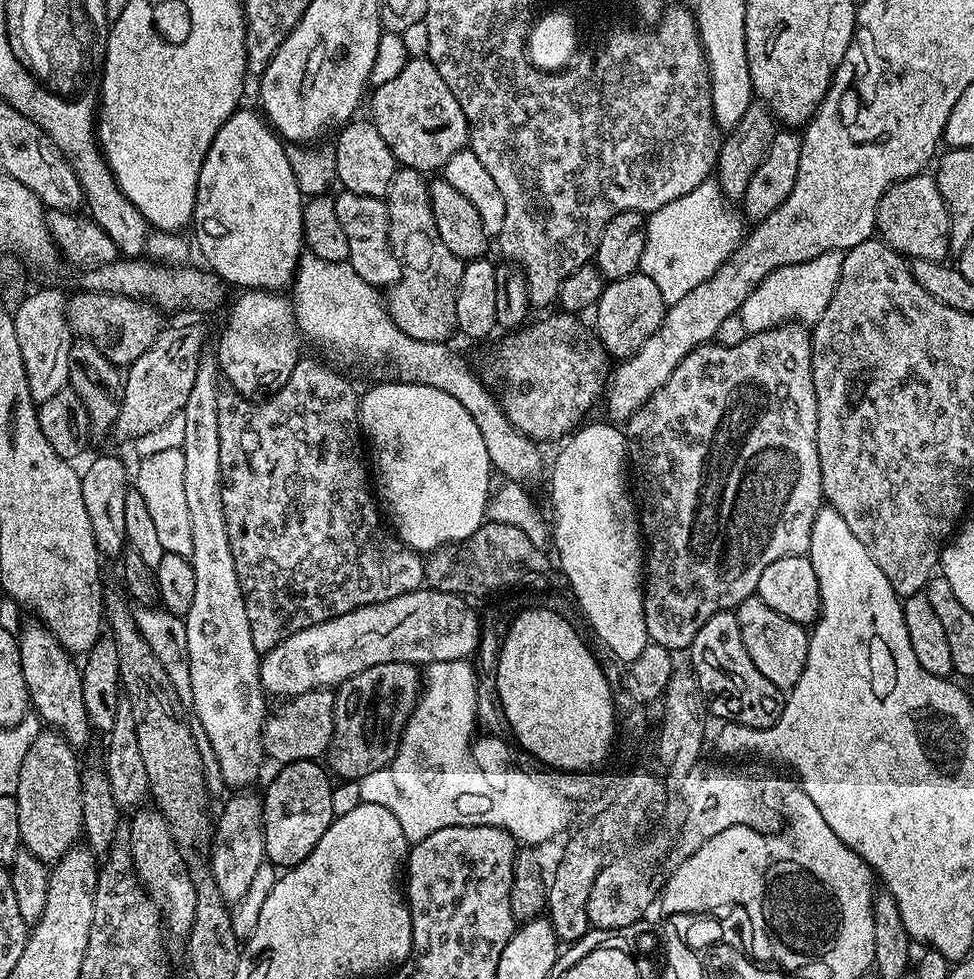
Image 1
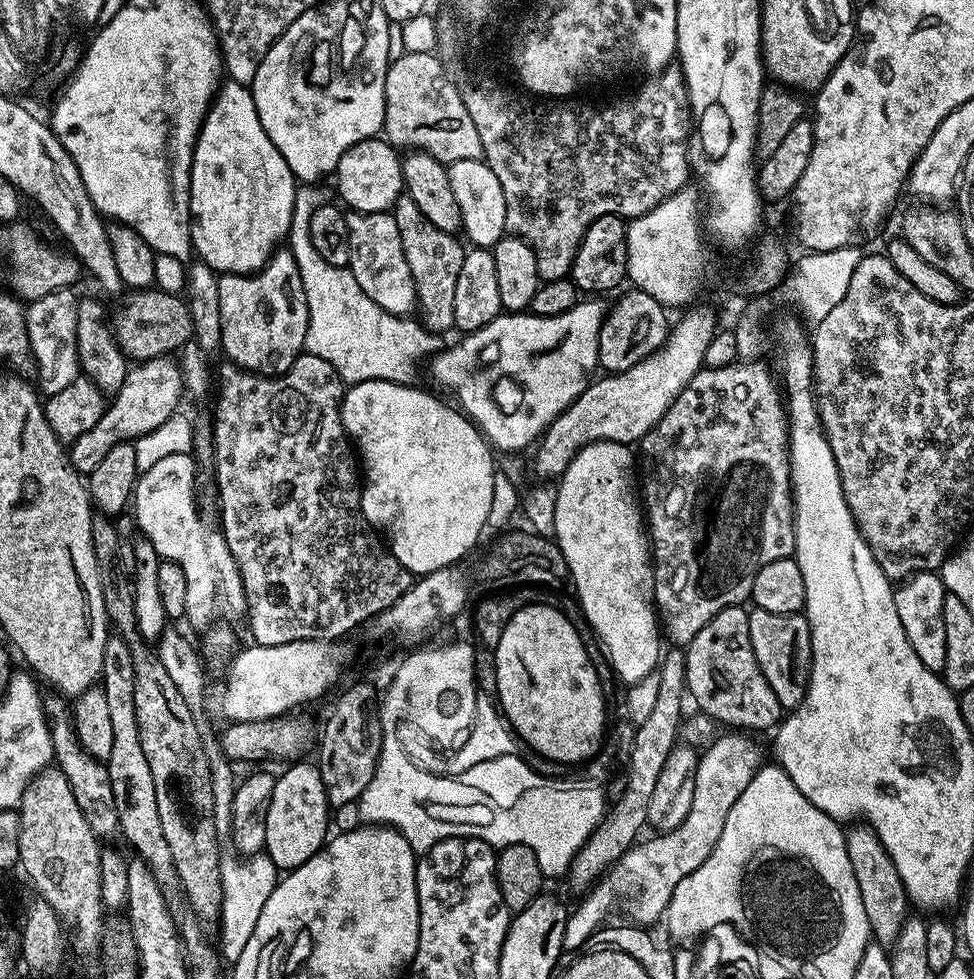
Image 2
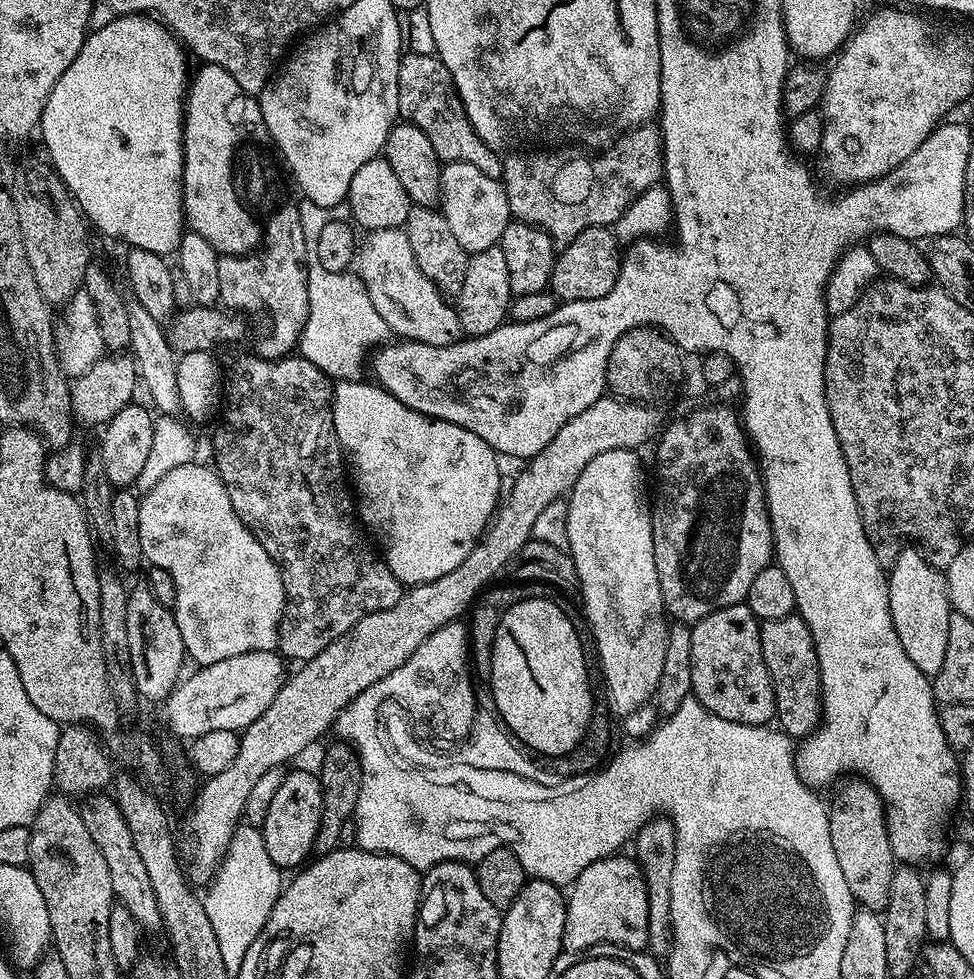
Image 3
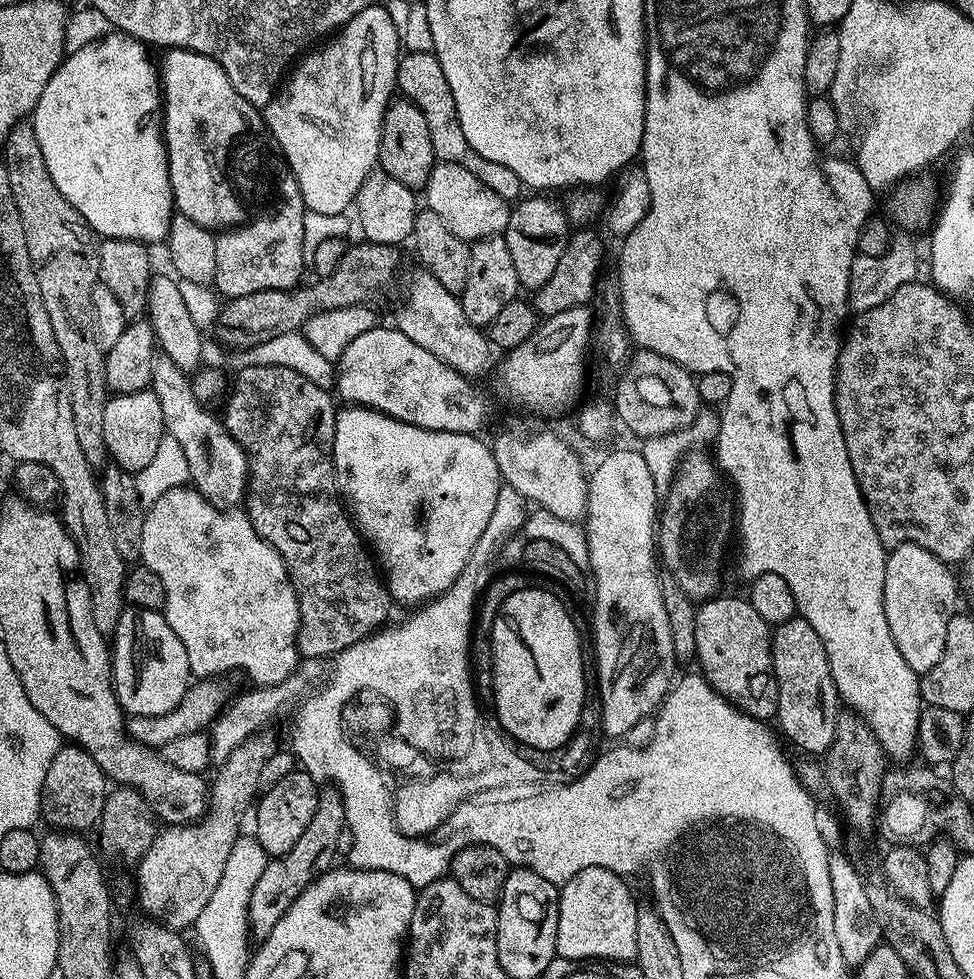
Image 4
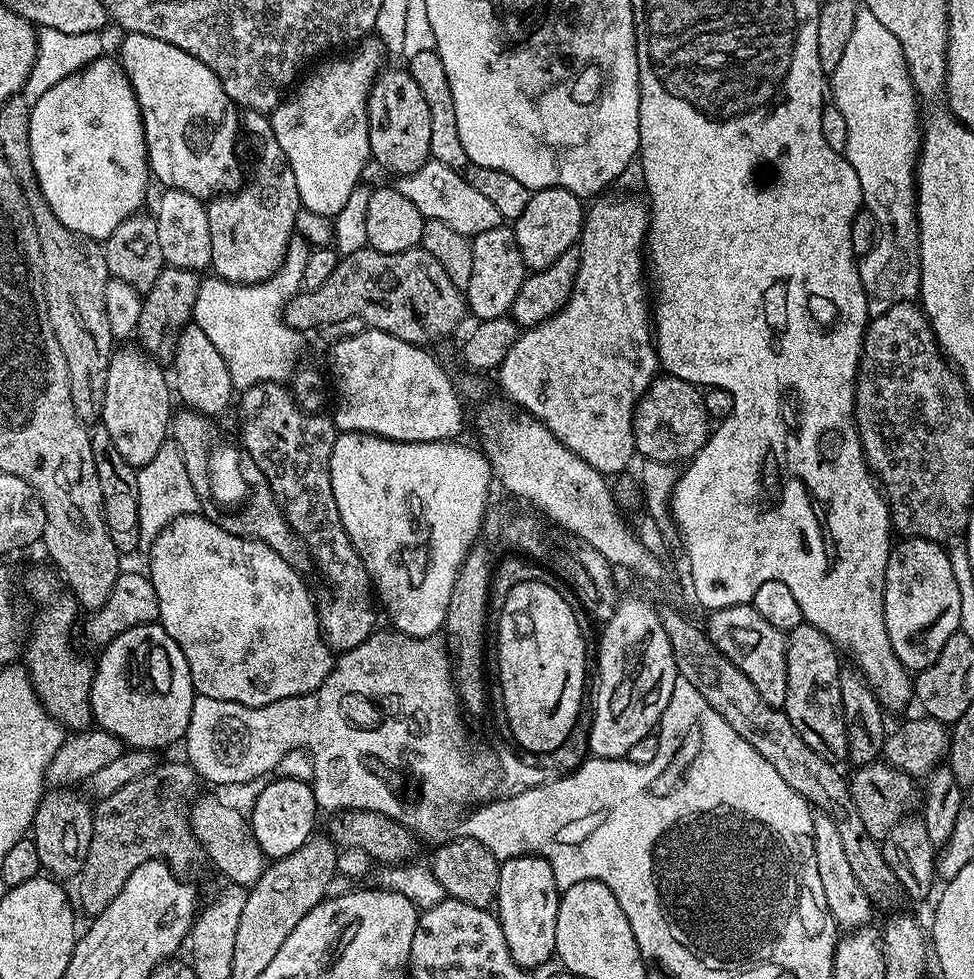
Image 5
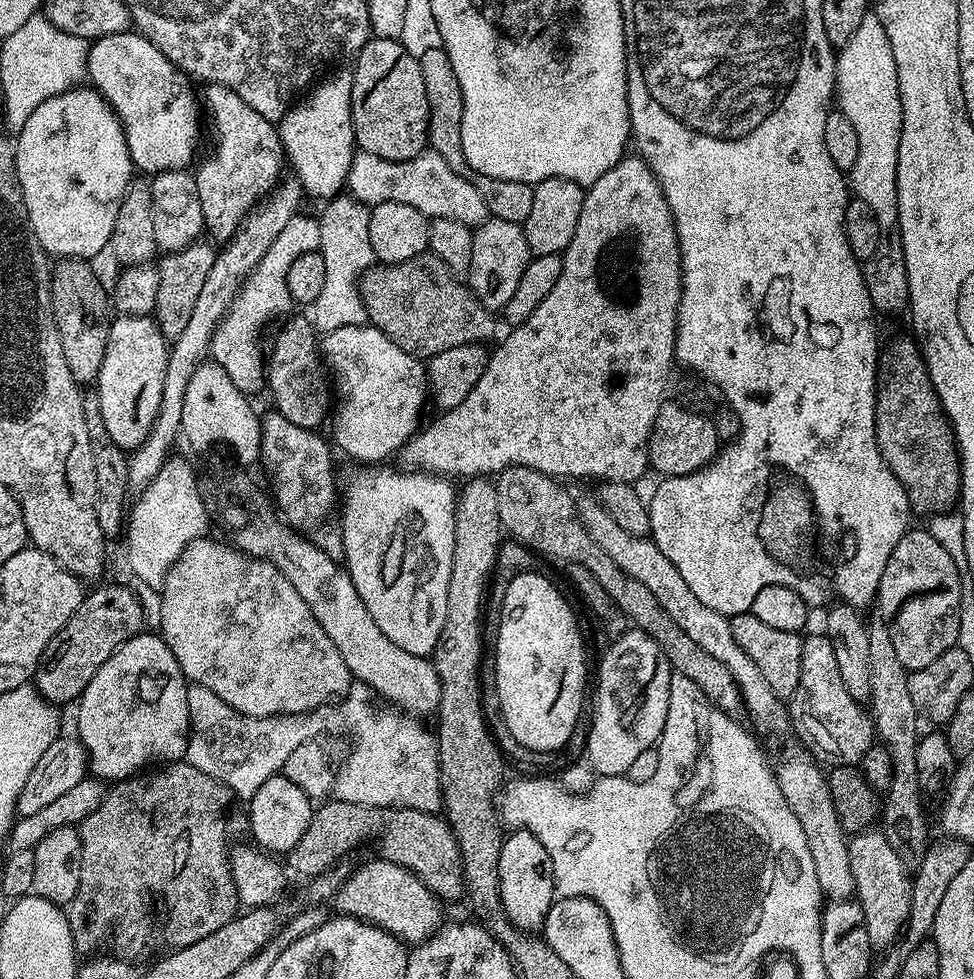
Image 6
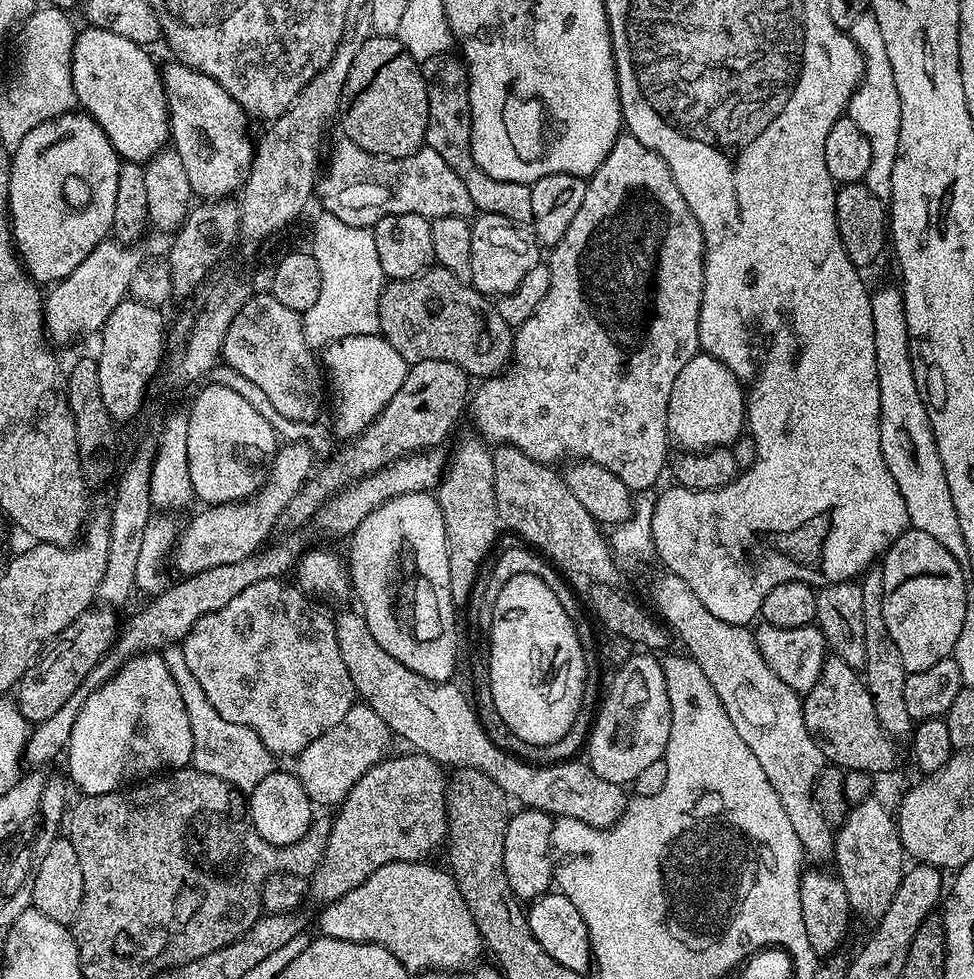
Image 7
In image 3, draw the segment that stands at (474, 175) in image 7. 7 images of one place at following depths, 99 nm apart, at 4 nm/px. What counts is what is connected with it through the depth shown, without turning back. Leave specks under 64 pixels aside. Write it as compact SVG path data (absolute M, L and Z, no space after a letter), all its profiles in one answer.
M411 51L401 55L397 72L397 92L400 116L407 123L418 126L418 130L422 130L426 138L430 138L430 146L434 146L434 154L438 154L441 162L470 162L470 166L478 166L478 170L482 170L482 174L490 178L500 180L503 177L503 159L489 144L482 142L474 126L470 126L470 118L466 118L466 110L454 82L439 56Z

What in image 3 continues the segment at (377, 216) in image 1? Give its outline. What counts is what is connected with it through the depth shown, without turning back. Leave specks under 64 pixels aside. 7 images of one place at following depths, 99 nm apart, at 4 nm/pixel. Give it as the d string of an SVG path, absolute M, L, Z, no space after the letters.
M403 228L374 230L367 233L359 241L354 268L370 294L370 302L374 302L374 310L382 314L382 322L386 322L389 333L396 335L397 332L400 335L397 337L404 340L417 340L420 344L430 346L446 346L461 339L460 319L456 316L455 307L449 303L440 289L430 282L430 278L422 274L418 258L414 258L414 250L410 250L410 238L404 233Z

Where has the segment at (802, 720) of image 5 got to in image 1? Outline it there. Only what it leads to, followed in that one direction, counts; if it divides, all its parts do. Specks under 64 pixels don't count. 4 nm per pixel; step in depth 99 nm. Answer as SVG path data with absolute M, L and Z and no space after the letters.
M760 596L746 598L735 609L738 627L742 630L742 643L746 645L746 654L750 654L750 662L758 666L765 678L770 678L774 686L781 690L791 690L802 678L802 670L808 657L809 629L798 622L790 622L778 610L770 610Z

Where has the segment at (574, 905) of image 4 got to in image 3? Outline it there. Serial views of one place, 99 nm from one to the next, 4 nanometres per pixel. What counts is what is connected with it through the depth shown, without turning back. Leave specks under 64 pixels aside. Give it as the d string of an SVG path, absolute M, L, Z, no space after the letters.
M613 854L598 862L590 862L582 874L572 881L566 896L566 926L564 948L574 953L583 953L583 948L595 944L616 945L626 949L647 949L648 946L648 893L644 891L644 872L631 855Z

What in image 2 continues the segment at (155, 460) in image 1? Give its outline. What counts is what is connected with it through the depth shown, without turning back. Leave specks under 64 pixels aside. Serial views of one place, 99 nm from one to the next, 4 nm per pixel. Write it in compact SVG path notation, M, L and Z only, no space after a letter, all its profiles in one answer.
M189 453L169 454L150 470L139 473L134 493L134 519L139 535L147 538L161 560L182 566L182 574L186 574L184 616L194 627L204 630L219 618L226 618L222 616L243 617L246 605L240 568L223 531L211 532L196 509L195 463Z

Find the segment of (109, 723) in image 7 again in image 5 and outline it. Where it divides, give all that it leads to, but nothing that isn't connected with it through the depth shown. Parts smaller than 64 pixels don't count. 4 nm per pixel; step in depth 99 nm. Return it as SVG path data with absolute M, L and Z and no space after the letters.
M159 623L134 626L109 644L103 645L100 661L97 659L92 674L92 719L101 729L112 732L129 749L150 748L161 750L171 744L179 745L190 726L190 710L194 706L196 696L190 678L190 666L186 662L186 654L166 634Z

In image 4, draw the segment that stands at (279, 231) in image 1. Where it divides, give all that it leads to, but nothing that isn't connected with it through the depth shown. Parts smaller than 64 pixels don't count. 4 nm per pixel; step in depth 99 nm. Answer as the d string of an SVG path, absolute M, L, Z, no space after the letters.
M169 48L163 56L164 61L159 61L158 64L162 89L162 127L164 146L168 151L168 177L175 211L190 218L192 222L198 222L198 226L203 228L235 228L240 225L240 208L236 208L236 200L228 196L228 188L224 188L224 180L220 180L220 152L224 152L228 136L236 136L236 132L247 128L259 129L262 124L261 113L253 104L246 102L238 90L234 90L234 82L226 78L226 70L222 70L214 58L206 58L185 48Z

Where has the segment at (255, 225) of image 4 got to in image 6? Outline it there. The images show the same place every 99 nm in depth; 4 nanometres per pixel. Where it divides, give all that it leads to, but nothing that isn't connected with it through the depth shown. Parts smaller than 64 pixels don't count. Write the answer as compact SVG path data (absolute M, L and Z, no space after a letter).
M208 84L205 89L205 92L202 92L202 108L206 113L207 123L208 120L212 123L212 153L195 165L194 175L198 186L198 202L202 202L202 218L207 235L212 235L213 237L209 237L213 241L227 242L236 233L240 223L248 217L249 210L280 183L280 171L286 168L284 147L277 125L262 118L258 110L246 106L246 102L242 102L242 98L234 94L234 90L221 84Z

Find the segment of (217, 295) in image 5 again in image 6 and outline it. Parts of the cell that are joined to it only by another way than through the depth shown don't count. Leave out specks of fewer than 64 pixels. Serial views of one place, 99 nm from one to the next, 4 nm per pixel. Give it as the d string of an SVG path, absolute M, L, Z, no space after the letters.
M299 212L286 222L285 227L274 238L269 250L263 255L261 262L245 280L237 300L232 304L212 336L209 348L211 359L226 370L230 382L242 390L244 395L254 396L254 393L265 387L267 381L266 360L263 349L260 350L258 334L260 330L274 318L287 315L292 308L292 299L287 289L287 275L291 263L304 252L319 251L321 228L317 217L306 216Z

